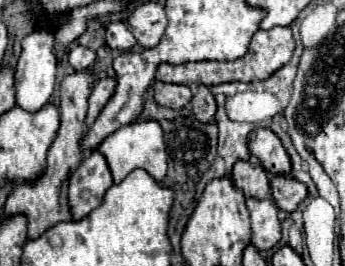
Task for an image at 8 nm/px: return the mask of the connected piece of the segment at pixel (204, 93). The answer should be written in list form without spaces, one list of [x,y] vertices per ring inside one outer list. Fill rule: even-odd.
[[[201,84],[195,88],[193,100],[191,100],[191,110],[199,122],[211,122],[213,120],[215,110],[217,110],[217,102],[215,102],[215,96],[211,94],[211,90],[207,86]]]

